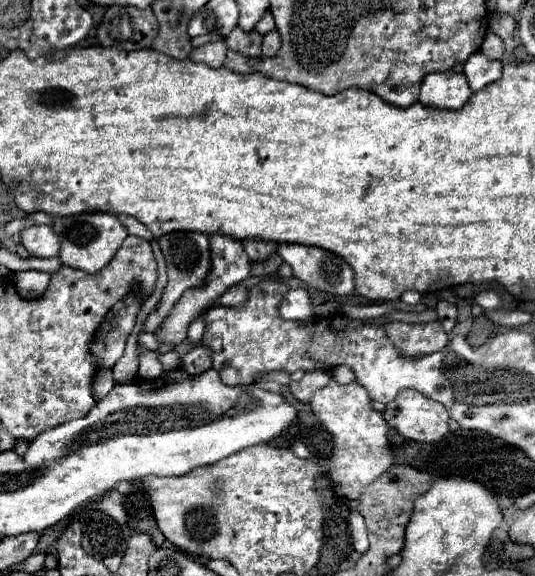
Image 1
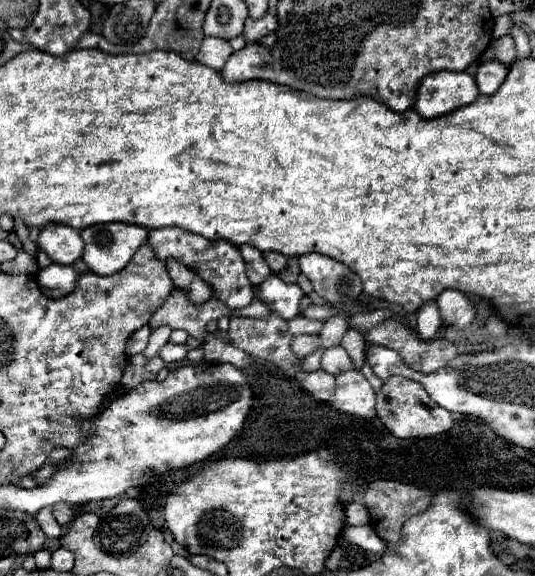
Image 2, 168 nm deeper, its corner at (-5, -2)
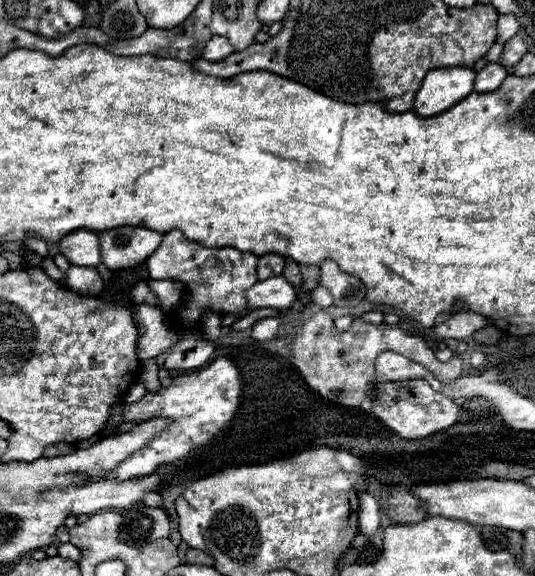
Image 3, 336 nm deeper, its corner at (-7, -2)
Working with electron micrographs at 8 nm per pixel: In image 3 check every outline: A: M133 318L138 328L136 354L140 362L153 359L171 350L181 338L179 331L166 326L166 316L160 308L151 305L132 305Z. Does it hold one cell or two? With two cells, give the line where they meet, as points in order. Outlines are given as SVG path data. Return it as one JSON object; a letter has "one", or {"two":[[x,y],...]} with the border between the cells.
{"A":"one"}

